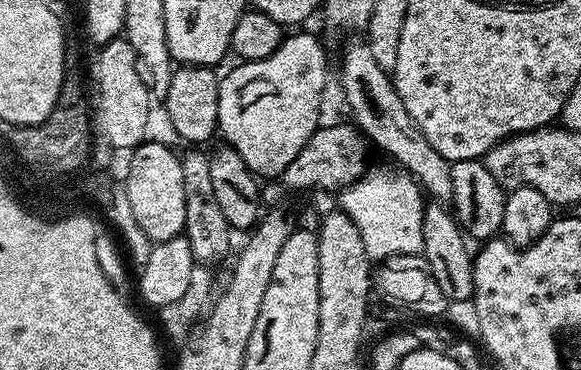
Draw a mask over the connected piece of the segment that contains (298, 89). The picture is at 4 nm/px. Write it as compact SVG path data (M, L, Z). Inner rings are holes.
M296 33L293 37L285 36L274 55L237 66L220 77L219 132L222 137L224 133L223 140L242 155L253 173L261 178L275 178L306 147L321 124L320 104L328 85L328 57L318 38Z

